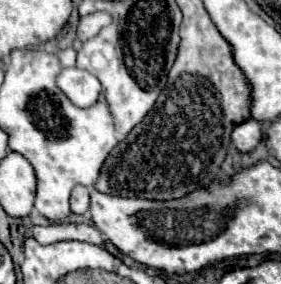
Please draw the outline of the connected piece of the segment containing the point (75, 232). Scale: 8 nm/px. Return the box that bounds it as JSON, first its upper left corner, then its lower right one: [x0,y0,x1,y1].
[33,223,107,247]

